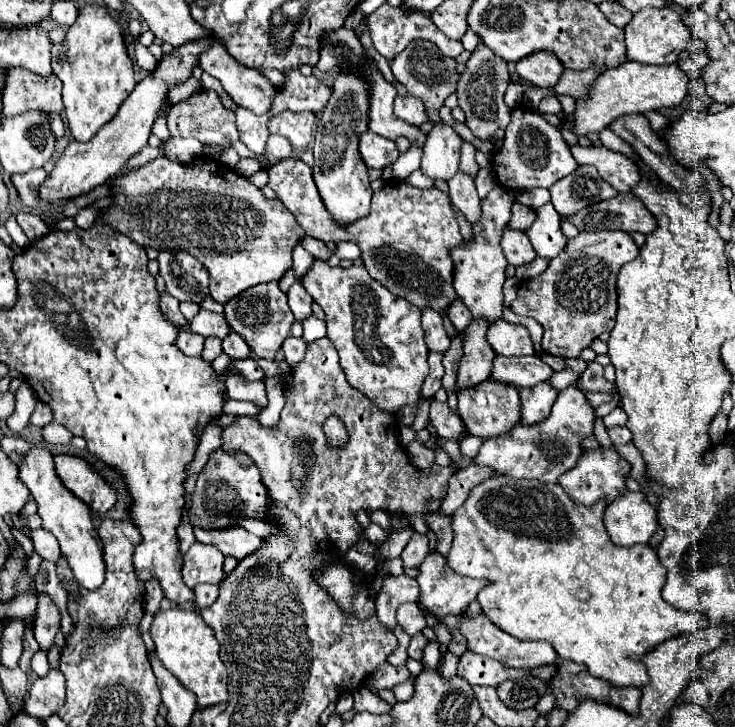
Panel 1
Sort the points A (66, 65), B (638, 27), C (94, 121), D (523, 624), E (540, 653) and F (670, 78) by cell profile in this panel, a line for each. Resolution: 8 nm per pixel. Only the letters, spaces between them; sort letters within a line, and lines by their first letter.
A C
B
D
E
F

